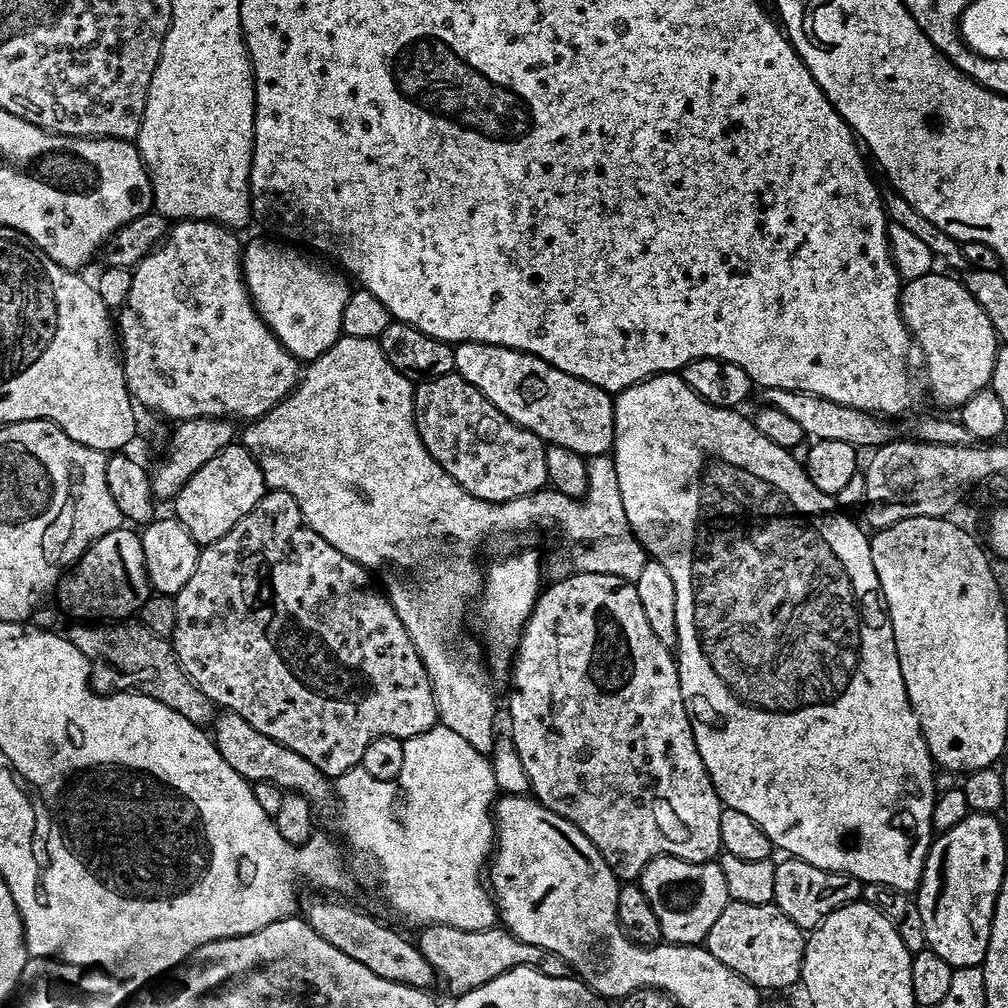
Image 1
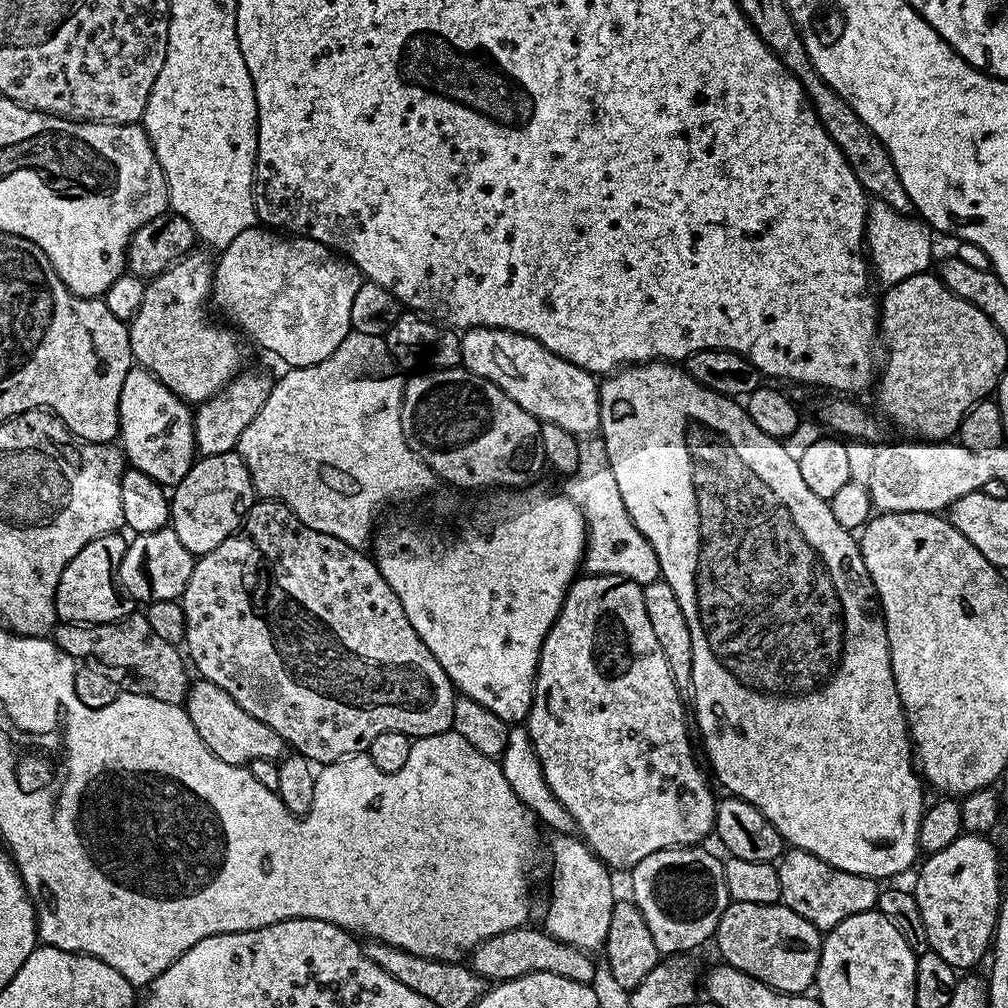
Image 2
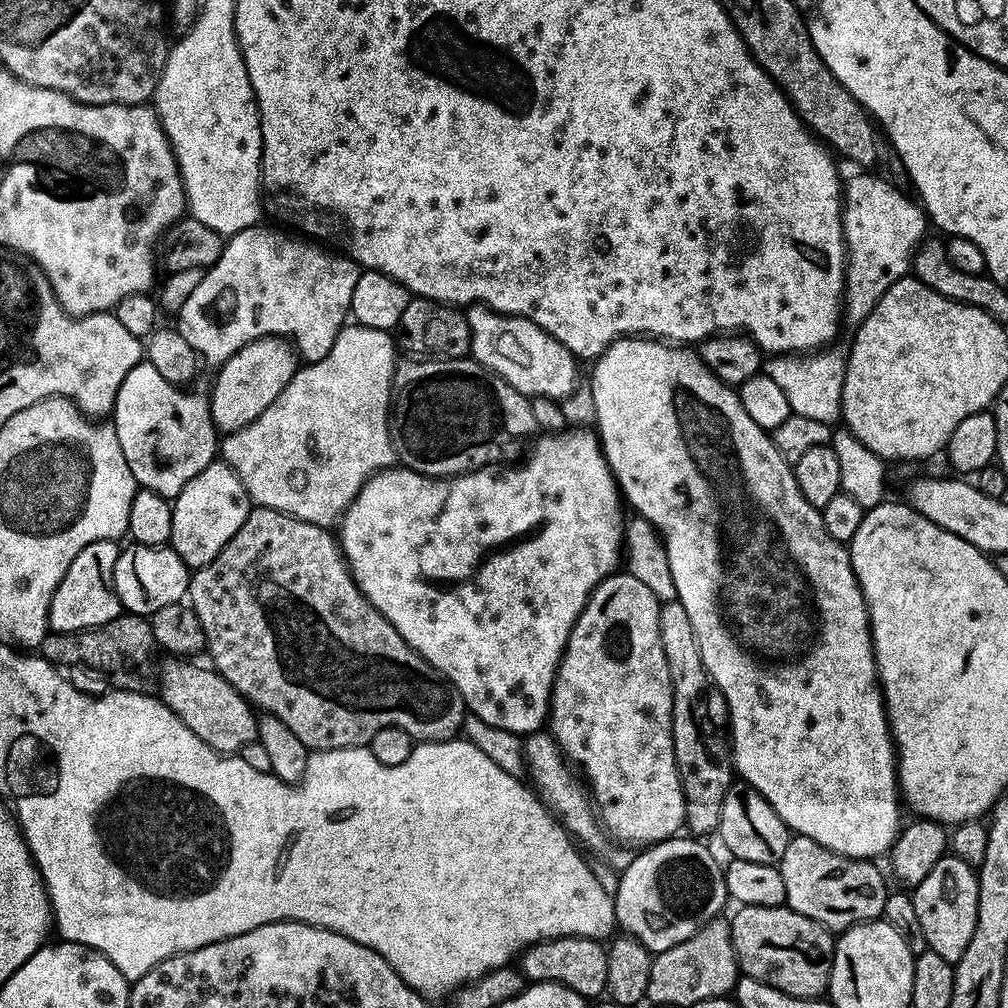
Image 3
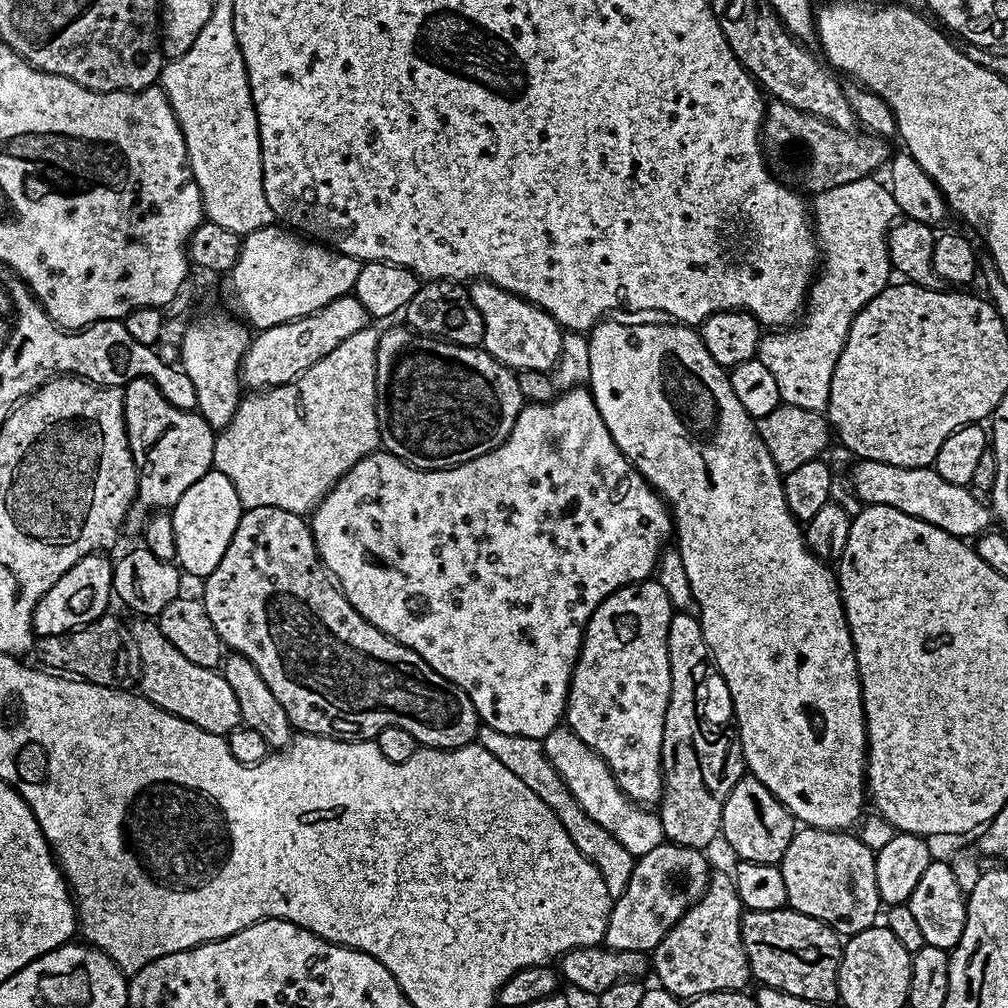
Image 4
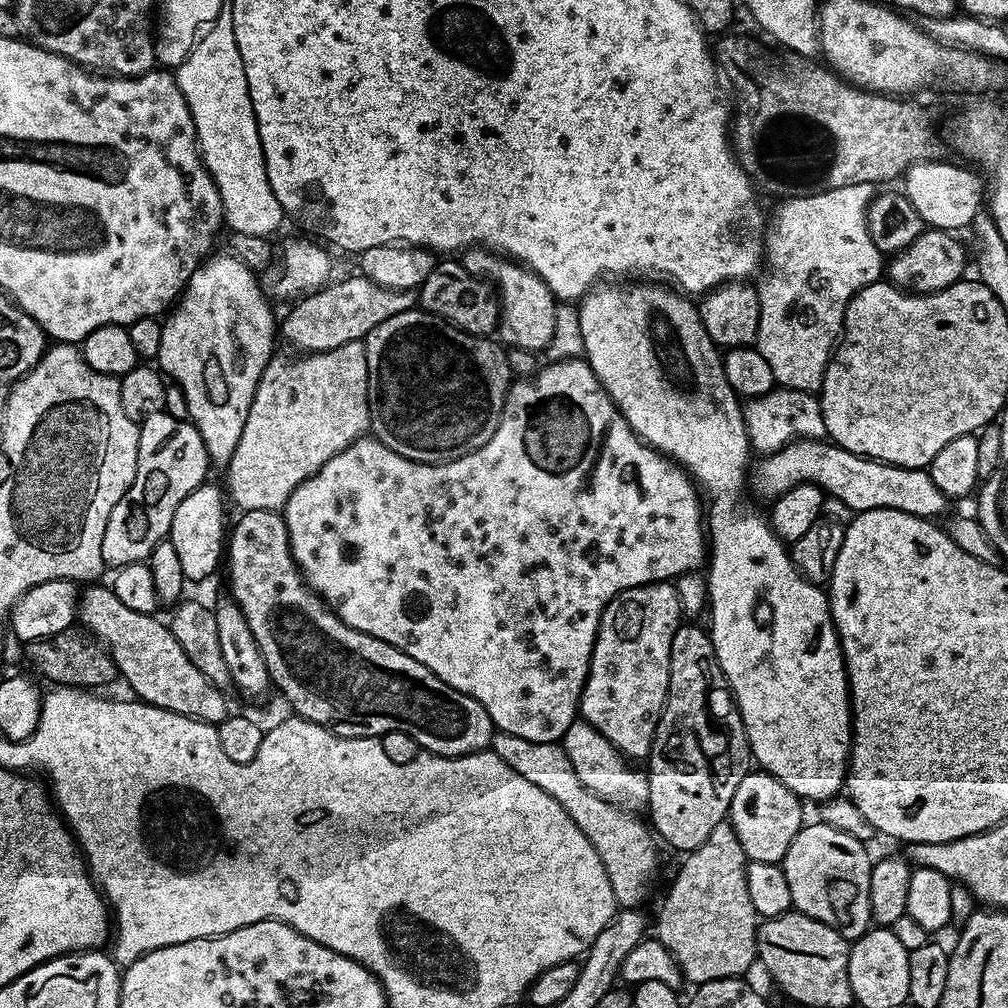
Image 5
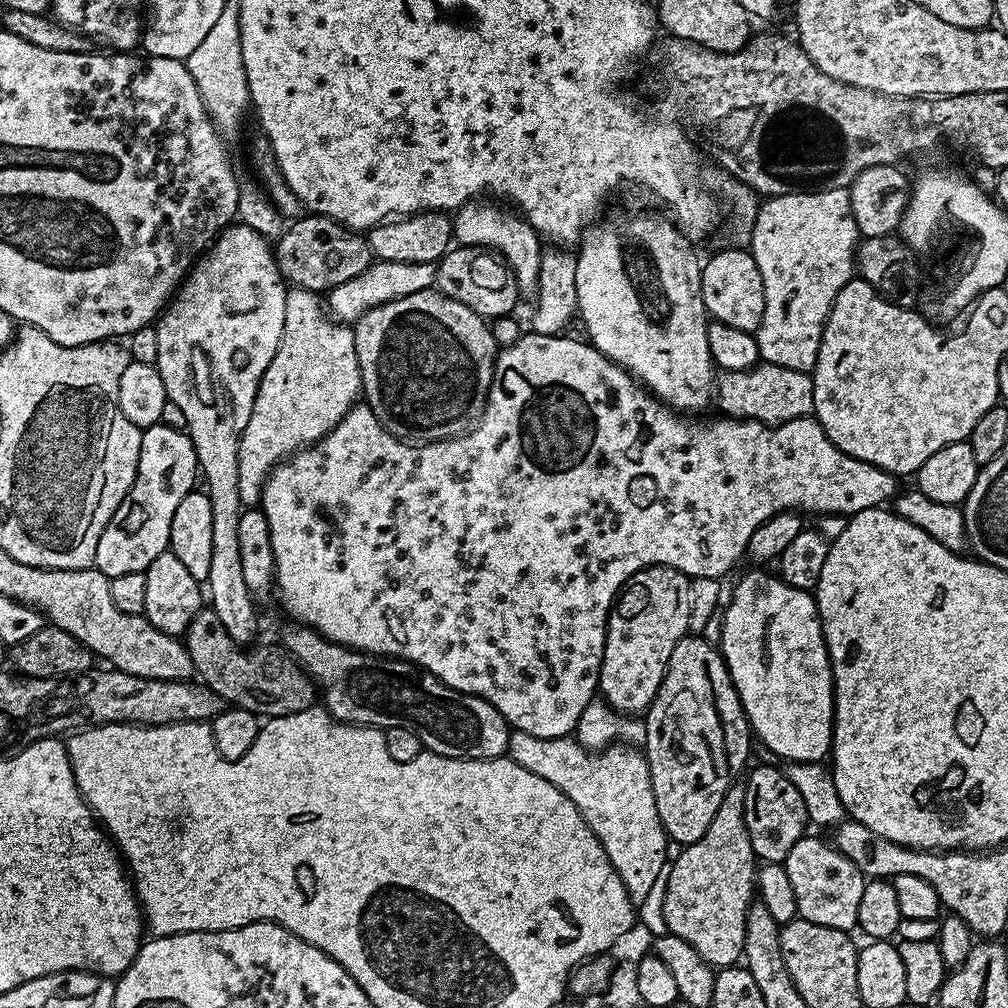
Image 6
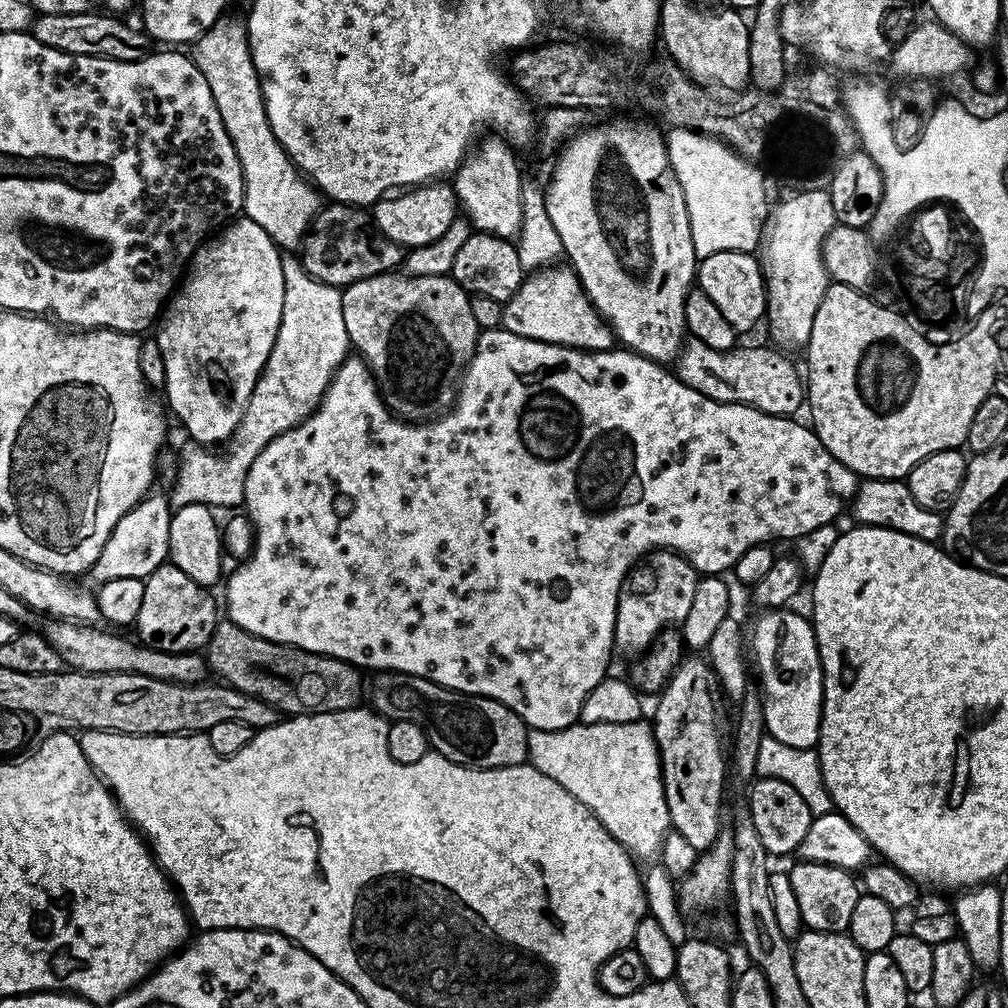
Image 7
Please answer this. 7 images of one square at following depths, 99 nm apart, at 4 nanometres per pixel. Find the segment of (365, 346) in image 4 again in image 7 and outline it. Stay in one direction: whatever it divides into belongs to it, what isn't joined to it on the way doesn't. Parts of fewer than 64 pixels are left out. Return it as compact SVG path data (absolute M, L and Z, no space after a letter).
M292 254L282 255L282 278L284 279L284 301L282 302L282 322L278 326L278 334L274 346L270 350L270 358L256 380L254 390L250 394L250 402L244 411L244 417L238 422L234 434L226 442L224 453L219 456L219 451L195 442L188 445L180 452L180 462L175 465L174 479L171 481L170 491L171 507L194 506L207 504L213 510L232 508L243 505L244 487L246 486L246 472L258 458L262 449L278 434L298 426L315 408L320 405L328 383L332 381L333 374L340 367L350 352L348 335L346 334L346 321L342 319L341 289L330 286L326 282L318 282L303 268L299 259Z

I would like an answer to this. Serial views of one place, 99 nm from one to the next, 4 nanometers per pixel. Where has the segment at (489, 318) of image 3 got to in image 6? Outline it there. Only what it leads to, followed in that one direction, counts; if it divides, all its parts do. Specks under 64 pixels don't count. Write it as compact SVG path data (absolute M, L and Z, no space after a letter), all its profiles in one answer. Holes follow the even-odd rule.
M484 202L463 204L452 216L452 234L455 243L469 248L487 248L499 254L512 267L512 273L516 275L521 293L535 293L542 255L541 237L528 225L527 219L519 211L509 210L496 202L480 203ZM507 210L512 212L507 212Z

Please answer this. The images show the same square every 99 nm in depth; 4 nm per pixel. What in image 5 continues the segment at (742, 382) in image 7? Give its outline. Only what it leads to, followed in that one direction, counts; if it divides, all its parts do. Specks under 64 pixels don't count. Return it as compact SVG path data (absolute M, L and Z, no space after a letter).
M776 386L764 396L747 399L743 409L748 440L757 453L779 452L795 439L819 440L827 437L820 401L813 393Z

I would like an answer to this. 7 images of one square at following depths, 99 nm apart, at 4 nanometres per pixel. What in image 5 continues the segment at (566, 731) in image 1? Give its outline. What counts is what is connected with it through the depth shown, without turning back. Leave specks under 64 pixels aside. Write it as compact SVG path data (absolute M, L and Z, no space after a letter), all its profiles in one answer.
M672 582L627 588L600 615L578 716L633 761L647 761L652 751L656 724L668 693L670 642L681 623L680 593Z

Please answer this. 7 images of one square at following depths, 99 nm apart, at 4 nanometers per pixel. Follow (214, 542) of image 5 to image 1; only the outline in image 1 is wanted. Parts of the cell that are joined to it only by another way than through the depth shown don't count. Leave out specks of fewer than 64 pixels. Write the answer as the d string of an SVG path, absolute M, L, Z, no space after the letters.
M233 442L214 454L214 458L210 458L210 462L206 462L206 466L202 466L198 474L191 476L186 486L182 486L182 490L174 498L174 516L182 522L182 526L186 526L186 530L190 530L197 544L213 544L243 516L250 514L250 510L254 510L265 491L266 485L258 462L247 448Z

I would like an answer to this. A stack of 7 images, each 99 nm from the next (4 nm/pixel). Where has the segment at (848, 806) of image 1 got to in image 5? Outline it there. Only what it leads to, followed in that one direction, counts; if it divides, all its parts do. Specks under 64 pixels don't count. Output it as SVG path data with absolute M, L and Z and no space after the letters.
M632 282L632 285L630 285L628 288L628 292L623 292L623 290L620 289L616 284L619 283L601 283L599 286L593 287L592 291L579 301L578 309L581 318L582 342L584 343L583 355L586 357L589 366L594 370L594 374L602 382L604 389L607 390L608 396L618 406L618 410L626 418L626 422L630 427L633 428L633 430L636 431L636 435L639 436L640 439L644 441L644 443L651 446L651 448L655 448L657 452L663 452L665 456L675 460L676 463L679 464L680 467L692 477L697 489L699 489L699 491L702 493L703 499L706 501L706 536L710 541L710 551L706 556L706 569L708 568L708 572L706 571L706 579L708 581L708 608L710 609L710 613L712 612L712 628L710 627L710 635L712 638L712 645L716 651L715 663L717 665L720 664L721 670L724 671L725 678L728 679L729 686L732 687L732 696L734 699L736 699L736 708L738 711L740 711L740 720L742 723L744 723L744 732L746 735L748 735L748 748L750 751L752 751L753 758L756 759L758 763L760 763L757 765L759 765L763 771L770 773L774 778L778 778L795 794L795 796L799 796L805 801L816 800L815 802L823 802L825 800L830 800L833 796L841 795L842 789L846 784L846 777L848 774L848 753L852 751L852 699L850 699L848 696L848 671L844 665L844 655L842 654L840 639L838 638L836 627L832 621L832 611L828 605L827 591L825 591L821 585L812 584L800 573L798 569L796 569L794 562L792 561L791 551L789 551L784 541L780 539L778 533L776 533L776 531L772 528L769 517L765 515L765 513L763 516L762 513L755 512L755 510L752 509L746 501L744 501L744 488L746 492L746 485L750 480L750 460L748 464L748 452L751 453L753 451L753 446L748 440L741 397L735 392L734 389L732 389L730 382L726 382L726 370L724 369L721 349L712 341L710 334L706 334L706 326L702 326L702 322L700 321L699 307L697 307L695 303L691 304L691 302L688 301L691 299L689 299L685 293L677 290L675 287L665 286L660 282Z

